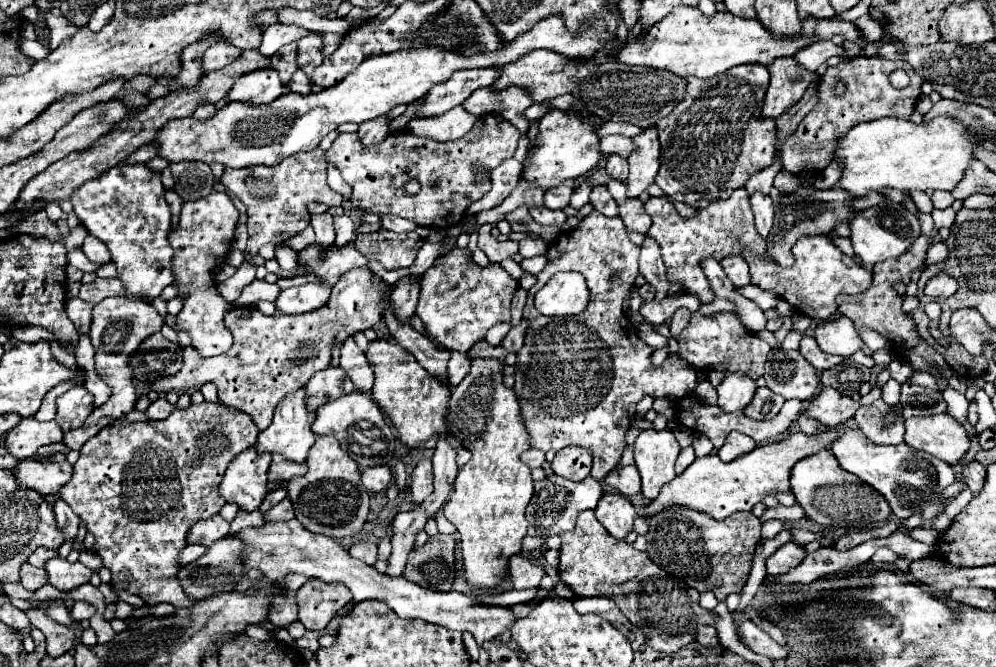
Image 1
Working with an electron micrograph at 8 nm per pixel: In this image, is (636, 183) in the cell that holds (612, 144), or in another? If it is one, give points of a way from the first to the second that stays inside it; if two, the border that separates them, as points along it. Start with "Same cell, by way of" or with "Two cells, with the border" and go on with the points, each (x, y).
Two cells, with the border (627, 159), (629, 159), (629, 156), (637, 149), (635, 141), (632, 139), (632, 137)

